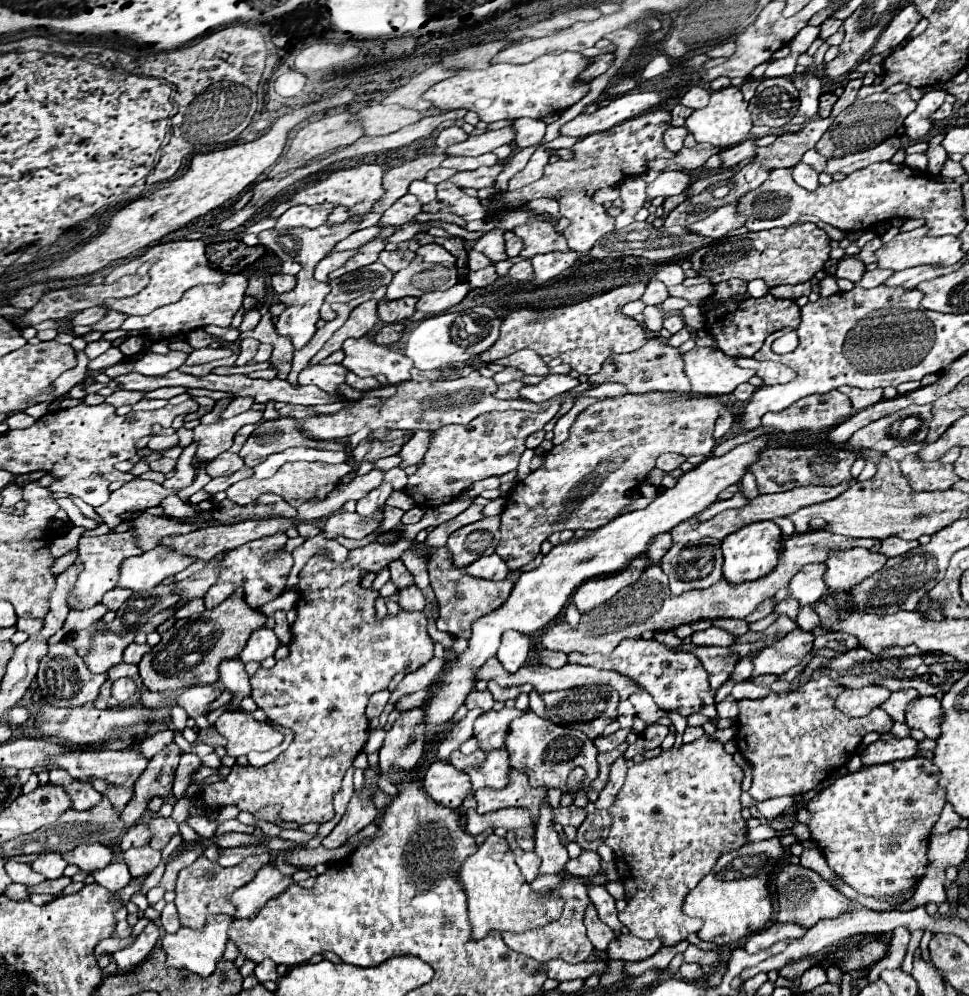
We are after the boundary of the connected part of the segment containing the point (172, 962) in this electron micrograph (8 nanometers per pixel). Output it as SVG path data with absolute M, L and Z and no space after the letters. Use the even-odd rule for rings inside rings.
M215 915L215 917L207 917L205 927L201 931L197 929L189 929L189 927L181 927L177 933L173 935L165 935L165 939L161 941L163 951L167 953L167 965L175 967L175 969L187 969L193 971L201 977L209 977L215 971L215 963L219 961L219 957L223 957L225 951L225 943L227 943L227 931L231 925L233 917L229 915Z

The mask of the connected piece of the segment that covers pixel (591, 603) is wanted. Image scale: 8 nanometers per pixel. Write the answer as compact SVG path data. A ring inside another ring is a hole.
M637 557L635 561L631 561L631 565L627 565L627 569L623 569L623 571L611 575L611 577L603 577L603 579L583 583L573 595L573 601L575 601L577 609L581 613L589 613L597 605L605 603L607 597L613 597L623 587L631 585L635 581L631 575L637 573L637 571L643 571L647 567L649 567L649 559L647 557Z

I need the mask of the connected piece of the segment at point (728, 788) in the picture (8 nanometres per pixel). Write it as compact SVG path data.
M703 735L701 739L697 739L695 743L689 743L689 745L681 745L679 749L673 747L669 751L663 751L659 757L655 759L645 759L643 763L639 765L633 765L629 767L629 773L627 773L627 779L625 779L625 785L621 787L621 791L617 793L615 797L615 803L611 805L611 815L613 815L613 823L611 823L611 831L609 831L609 837L605 839L605 843L613 849L615 853L615 865L617 865L617 871L619 871L619 879L625 887L625 901L627 901L627 907L623 913L619 913L619 921L625 923L629 927L629 931L641 939L661 939L663 941L663 947L673 947L681 941L685 941L691 933L697 933L701 927L703 927L703 921L699 919L693 919L693 917L687 917L681 907L683 907L683 897L687 897L687 893L713 869L715 861L735 849L741 849L741 845L747 843L747 821L743 821L741 817L741 781L743 781L743 771L741 767L737 767L737 763L733 761L731 755L727 755L723 751L723 743L717 743L717 741L711 741L707 735Z

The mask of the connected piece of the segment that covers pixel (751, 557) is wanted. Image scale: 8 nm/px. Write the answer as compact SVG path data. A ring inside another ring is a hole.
M761 521L747 525L745 529L737 529L735 533L727 535L721 543L723 549L723 577L731 583L745 583L755 581L759 577L769 575L779 559L781 553L781 529L773 521Z

